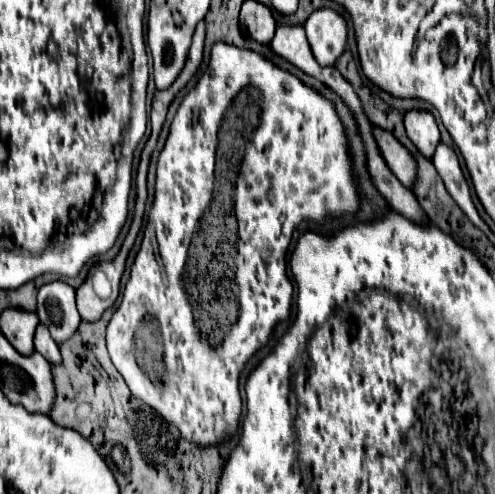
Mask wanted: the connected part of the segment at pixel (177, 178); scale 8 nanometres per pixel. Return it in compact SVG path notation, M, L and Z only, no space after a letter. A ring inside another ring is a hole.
M226 42L214 44L208 70L200 76L198 84L184 96L184 100L182 100L182 104L180 104L180 108L178 108L178 112L172 120L170 134L168 134L168 140L164 144L164 150L158 156L156 196L154 196L154 206L148 214L148 224L150 224L150 228L154 228L156 238L152 238L152 240L158 240L158 248L160 248L162 259L155 254L153 248L148 248L148 244L141 244L134 261L136 268L132 266L132 276L128 280L128 288L126 288L126 292L123 292L122 301L114 312L110 324L108 324L108 336L106 336L108 352L110 352L110 358L116 366L116 370L126 380L132 396L136 396L142 402L146 402L148 406L152 406L170 424L176 424L180 434L190 442L196 442L200 446L208 446L208 444L222 444L224 440L230 440L238 430L238 422L240 422L240 414L242 414L242 398L240 398L242 368L260 348L264 348L268 344L274 328L280 322L286 322L290 318L294 286L292 286L292 282L288 278L288 272L286 272L286 250L290 246L294 230L302 224L302 220L312 220L316 224L324 224L330 218L342 218L346 214L356 214L358 210L360 210L358 176L354 172L354 160L352 160L352 154L350 154L350 148L348 148L346 130L344 130L344 124L342 124L342 120L336 112L334 102L324 98L318 90L306 86L294 74L290 74L288 70L282 70L280 66L276 66L274 62L270 62L268 58L264 58L262 54L258 54L254 50L238 48L238 46L232 46L232 44L226 44ZM194 108L200 112L198 124L194 124ZM188 256L194 256L196 260L188 264ZM164 266L166 266L168 284L164 284ZM146 316L156 316L158 318L158 324L160 324L162 336L164 336L166 376L164 376L162 386L156 386L142 372L142 368L136 362L134 334L136 334L136 328L144 322L142 318L146 318Z

